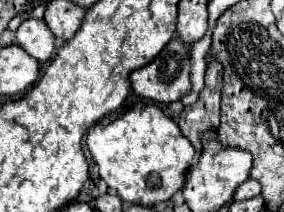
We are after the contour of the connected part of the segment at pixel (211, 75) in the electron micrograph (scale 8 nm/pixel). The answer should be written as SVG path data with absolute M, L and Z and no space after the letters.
M211 61L205 73L205 87L199 95L199 101L191 107L185 107L185 111L179 117L181 133L191 141L191 145L197 151L203 149L201 133L219 129L221 81L223 81L223 67L217 61Z

